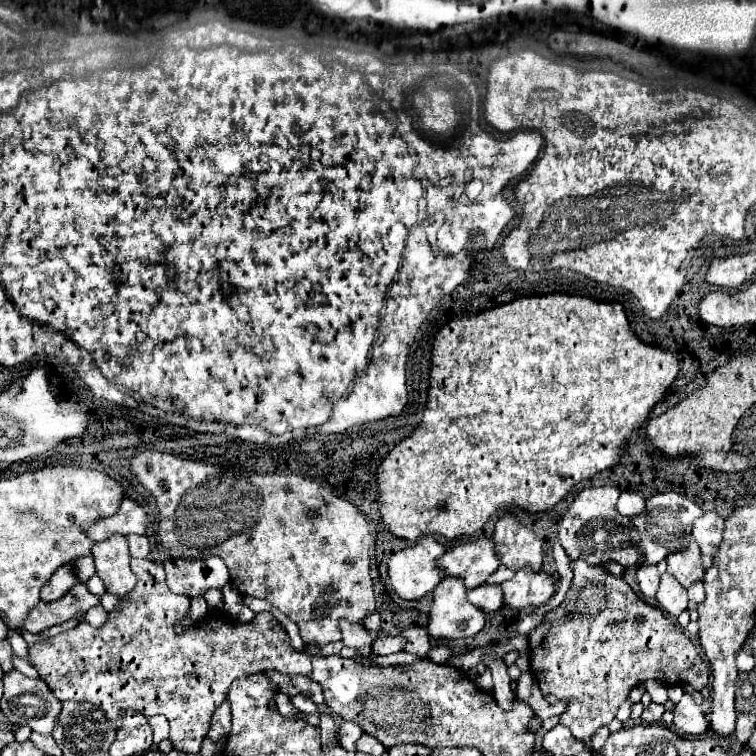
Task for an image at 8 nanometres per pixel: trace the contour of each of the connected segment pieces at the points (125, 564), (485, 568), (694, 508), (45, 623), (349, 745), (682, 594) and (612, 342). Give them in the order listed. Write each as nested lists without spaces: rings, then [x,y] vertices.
[[[112,535],[106,541],[94,543],[92,557],[96,563],[96,575],[104,581],[108,593],[124,597],[132,591],[136,577],[130,571],[128,543],[124,535]]]
[[[474,539],[464,545],[450,547],[438,561],[444,577],[460,577],[468,589],[484,585],[486,579],[500,567],[500,553],[494,547],[494,539]]]
[[[670,491],[670,493],[658,493],[658,495],[650,497],[646,501],[646,509],[640,515],[630,517],[632,529],[638,533],[638,541],[634,543],[634,549],[642,555],[642,563],[640,565],[656,565],[668,553],[686,549],[692,523],[700,515],[702,515],[702,509],[694,501],[690,501],[688,497],[684,497],[680,493]]]
[[[76,583],[64,597],[50,603],[38,603],[28,611],[24,619],[24,629],[30,633],[42,633],[54,625],[62,625],[76,617],[78,613],[86,613],[92,607],[100,605],[100,599],[88,591],[86,585]]]
[[[340,721],[340,729],[338,729],[338,735],[340,735],[340,745],[346,749],[346,751],[356,751],[356,741],[360,739],[364,731],[360,729],[360,725],[352,723],[352,721]]]
[[[670,573],[662,575],[660,587],[656,591],[656,601],[658,601],[660,609],[664,609],[666,613],[670,613],[674,617],[678,617],[688,607],[686,589]]]
[[[550,293],[536,297],[520,297],[496,309],[490,309],[480,315],[464,315],[446,323],[434,341],[432,349],[432,369],[430,369],[430,387],[428,387],[428,407],[424,411],[422,423],[416,431],[396,445],[384,463],[378,469],[378,487],[380,487],[380,511],[386,527],[400,539],[416,541],[424,535],[442,535],[446,539],[456,539],[460,535],[472,535],[482,529],[492,513],[506,505],[522,507],[530,513],[548,511],[558,505],[566,493],[580,481],[592,479],[594,475],[614,467],[622,453],[628,447],[632,435],[648,419],[654,405],[662,399],[666,389],[674,383],[680,371],[680,361],[666,349],[652,347],[642,343],[636,333],[630,329],[624,307],[620,303],[602,305],[602,301],[568,295],[568,293]]]

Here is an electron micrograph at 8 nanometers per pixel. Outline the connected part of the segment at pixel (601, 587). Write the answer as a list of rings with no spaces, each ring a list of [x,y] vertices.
[[[584,559],[572,561],[574,579],[568,589],[566,599],[556,611],[544,615],[544,623],[538,625],[530,635],[530,671],[534,673],[543,697],[550,703],[568,701],[566,711],[560,715],[560,723],[566,725],[574,739],[578,739],[584,747],[592,747],[592,737],[596,729],[606,727],[614,717],[622,701],[628,699],[628,693],[648,679],[660,681],[664,685],[688,683],[696,691],[708,685],[708,665],[700,657],[696,645],[688,639],[688,635],[674,623],[672,617],[664,615],[664,611],[644,603],[622,577],[608,575],[602,565],[588,565]]]

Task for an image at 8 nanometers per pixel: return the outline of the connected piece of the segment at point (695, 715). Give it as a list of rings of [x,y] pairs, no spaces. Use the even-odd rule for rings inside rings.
[[[684,693],[684,697],[674,705],[674,727],[686,735],[702,735],[708,729],[708,719],[700,705]]]

